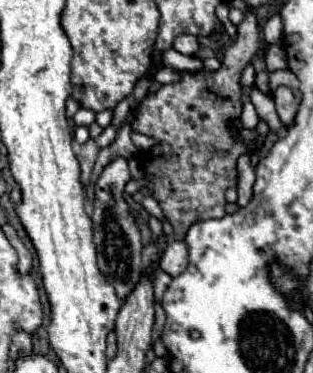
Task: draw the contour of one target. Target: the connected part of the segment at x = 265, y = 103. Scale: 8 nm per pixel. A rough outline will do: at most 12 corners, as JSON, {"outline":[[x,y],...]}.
{"outline":[[254,86],[250,100],[258,116],[272,130],[280,130],[282,122],[276,114],[274,100]]}

